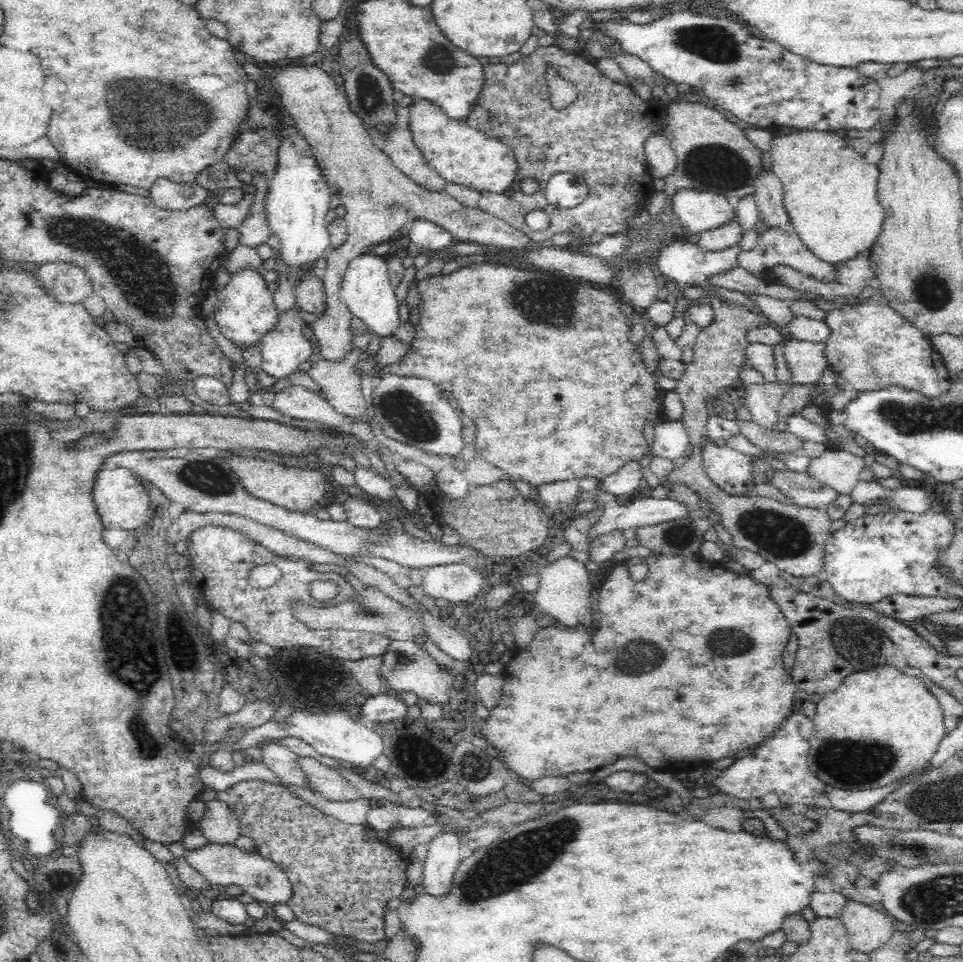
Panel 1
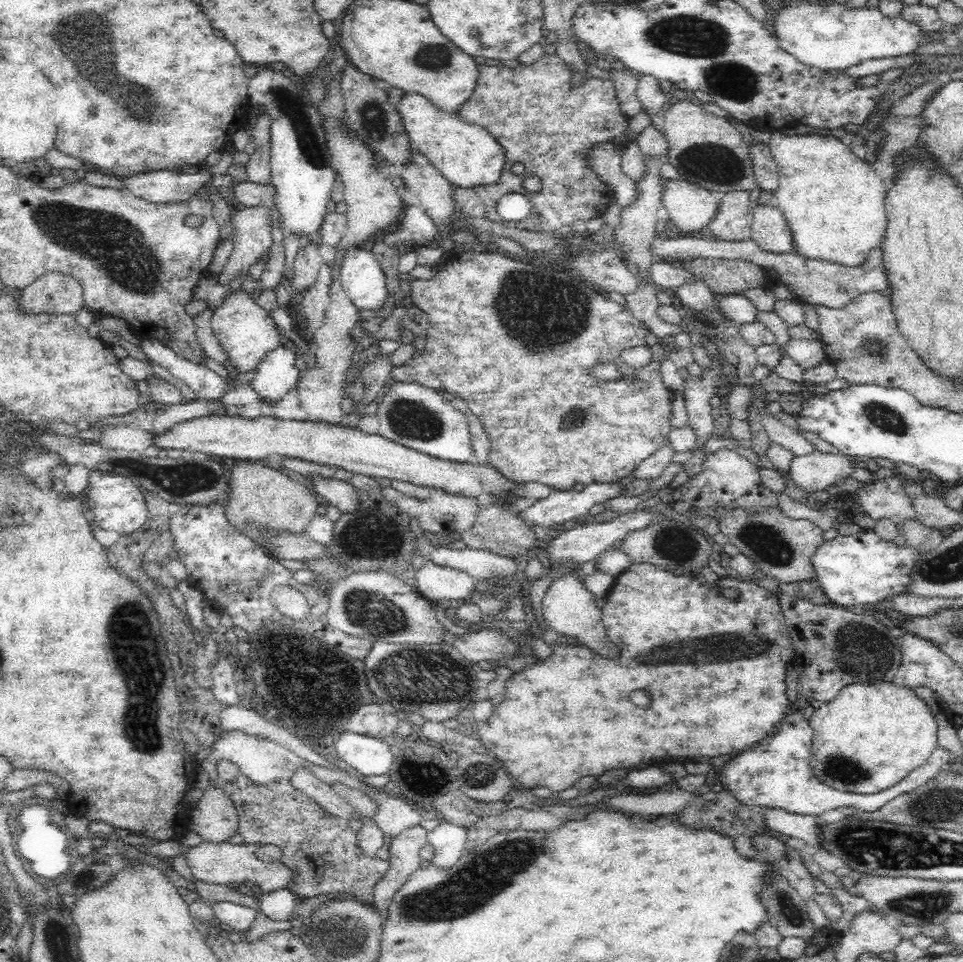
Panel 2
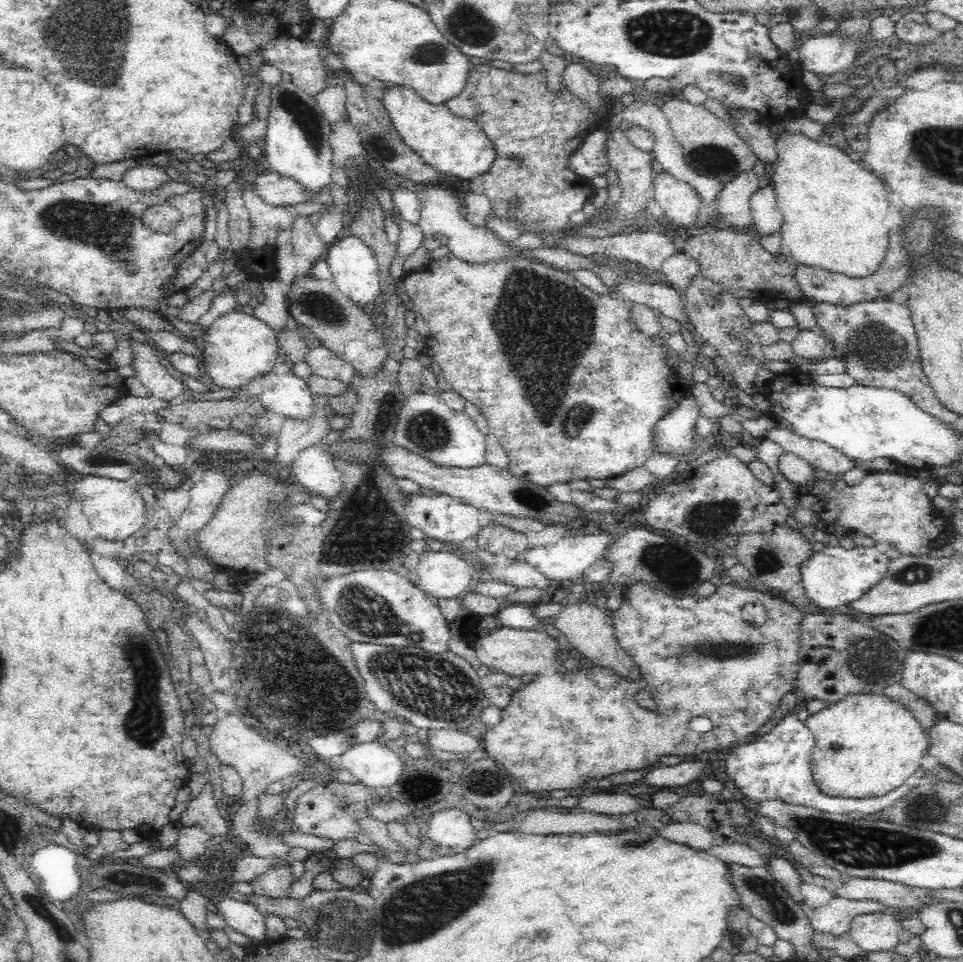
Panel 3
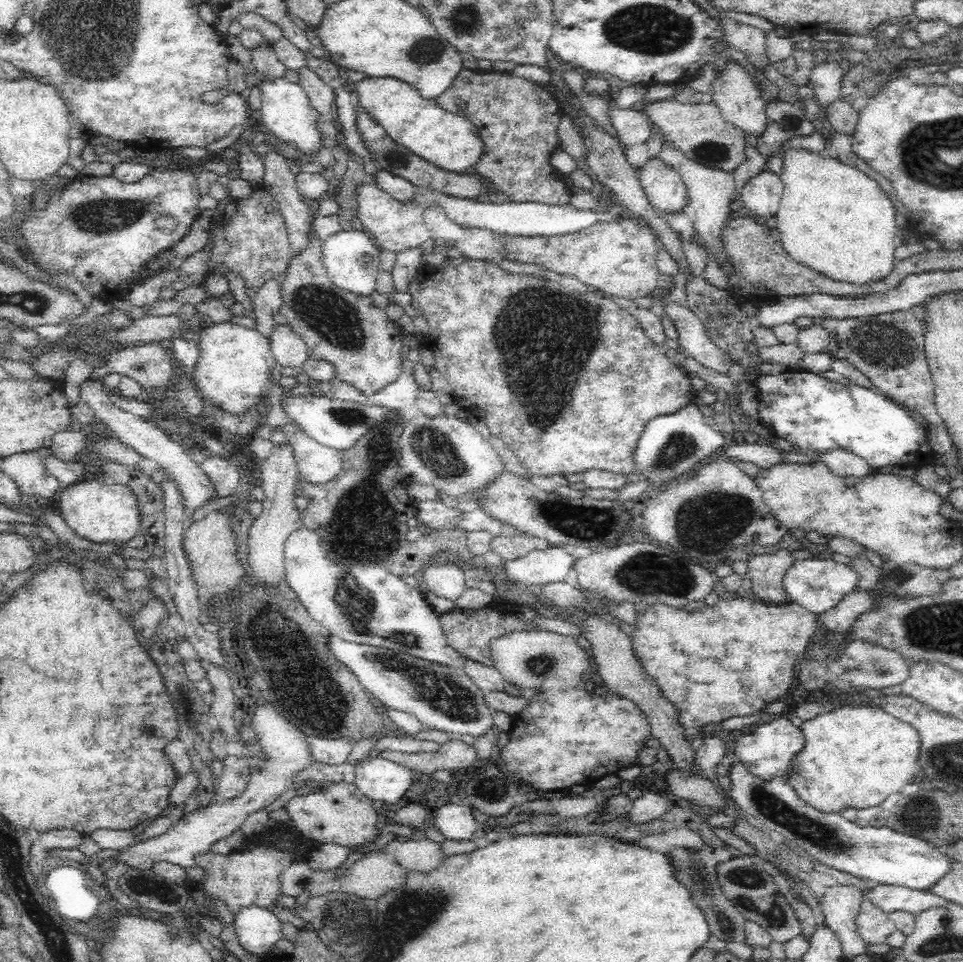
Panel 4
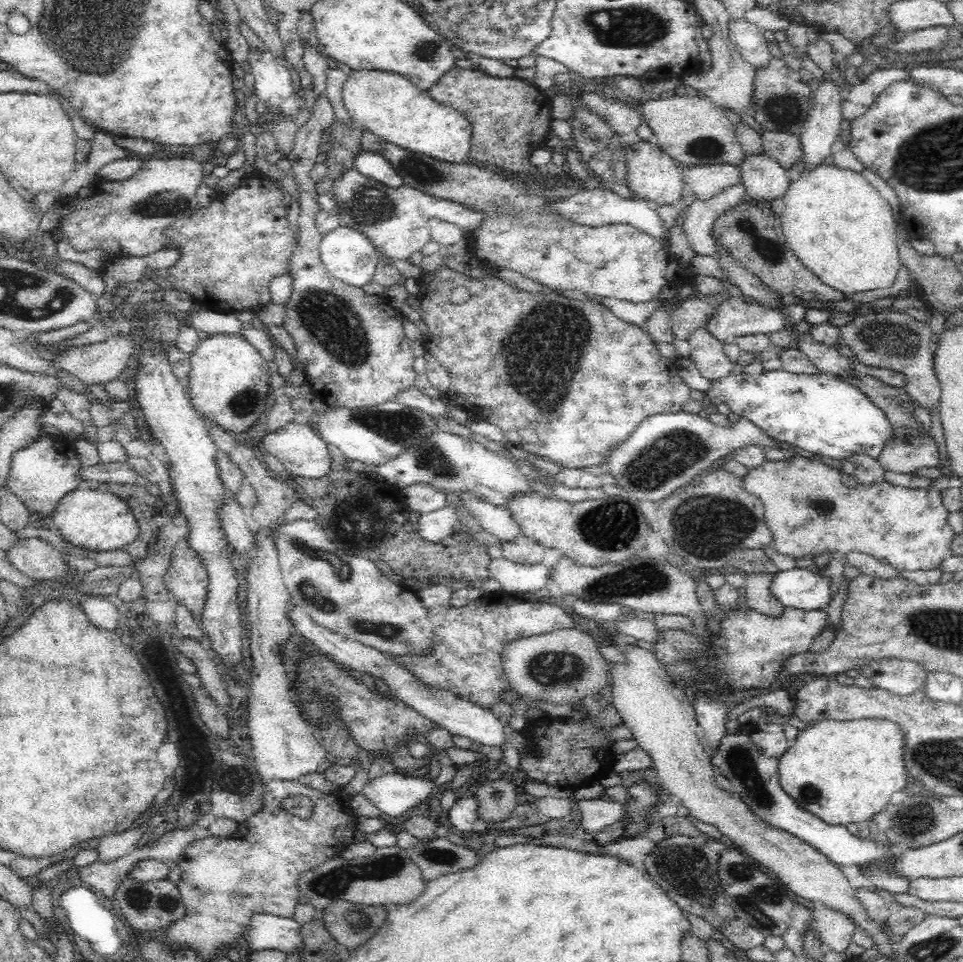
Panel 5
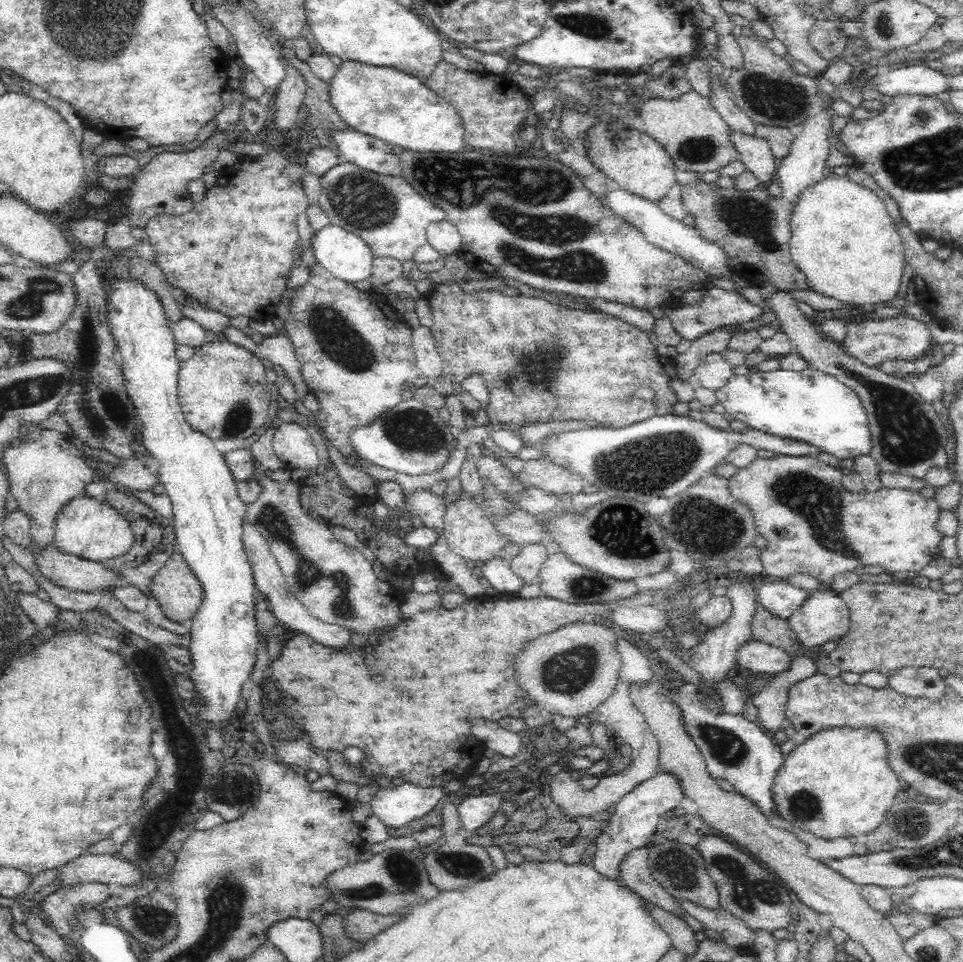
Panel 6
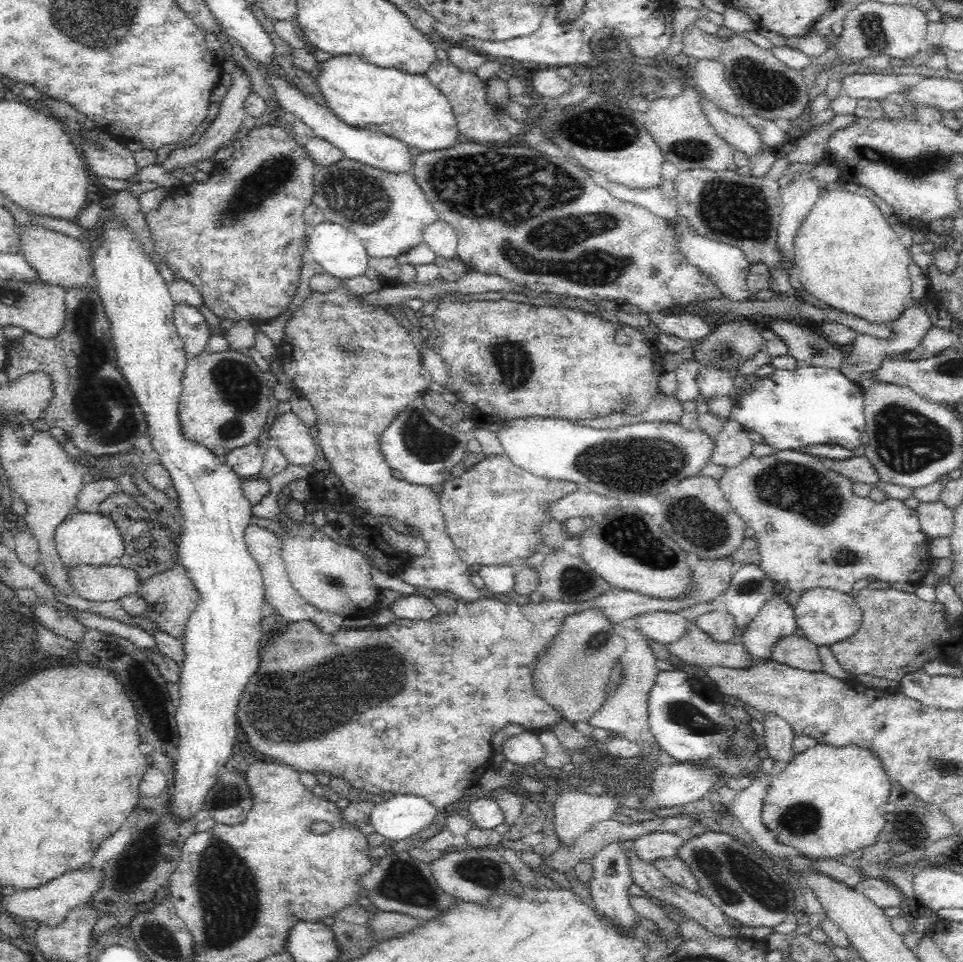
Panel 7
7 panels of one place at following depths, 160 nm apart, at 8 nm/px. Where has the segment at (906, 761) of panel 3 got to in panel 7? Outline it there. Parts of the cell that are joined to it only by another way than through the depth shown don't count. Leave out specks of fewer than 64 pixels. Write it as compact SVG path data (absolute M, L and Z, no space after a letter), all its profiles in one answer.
M818 743L808 750L795 754L785 764L779 774L772 779L768 794L764 798L762 821L776 835L777 840L792 846L794 852L800 852L812 858L834 858L836 855L848 855L854 850L862 850L878 840L885 826L884 804L890 796L890 778L876 752L870 747L848 743L834 746L832 743Z

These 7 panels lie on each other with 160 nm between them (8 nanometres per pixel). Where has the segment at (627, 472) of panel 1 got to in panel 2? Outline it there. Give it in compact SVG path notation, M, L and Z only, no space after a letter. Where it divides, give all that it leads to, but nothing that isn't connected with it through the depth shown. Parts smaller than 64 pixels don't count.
M622 482L590 483L580 492L553 491L548 498L523 510L522 519L545 528L553 528L566 521L583 521L594 504L604 503L610 498L621 496Z

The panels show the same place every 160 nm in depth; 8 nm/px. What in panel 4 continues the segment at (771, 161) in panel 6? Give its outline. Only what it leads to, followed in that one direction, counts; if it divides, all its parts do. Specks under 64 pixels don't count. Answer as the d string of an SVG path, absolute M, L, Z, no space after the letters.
M766 170L754 176L742 190L740 203L750 210L752 218L765 222L777 216L784 185L778 174Z

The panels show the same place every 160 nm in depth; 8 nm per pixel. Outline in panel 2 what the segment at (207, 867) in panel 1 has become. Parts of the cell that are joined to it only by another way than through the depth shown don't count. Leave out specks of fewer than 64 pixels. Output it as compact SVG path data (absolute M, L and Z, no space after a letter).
M202 842L198 846L186 848L184 855L193 877L216 885L242 884L250 882L258 895L270 894L276 890L286 889L290 882L290 869L281 862L262 862L256 857L263 844L230 844L230 842Z

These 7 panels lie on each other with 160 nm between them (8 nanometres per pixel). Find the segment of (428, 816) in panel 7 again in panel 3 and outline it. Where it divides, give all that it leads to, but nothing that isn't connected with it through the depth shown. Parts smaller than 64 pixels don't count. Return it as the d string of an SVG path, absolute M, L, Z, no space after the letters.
M368 741L349 746L337 757L337 762L368 788L390 789L402 774L403 762L400 754L392 752L384 744Z

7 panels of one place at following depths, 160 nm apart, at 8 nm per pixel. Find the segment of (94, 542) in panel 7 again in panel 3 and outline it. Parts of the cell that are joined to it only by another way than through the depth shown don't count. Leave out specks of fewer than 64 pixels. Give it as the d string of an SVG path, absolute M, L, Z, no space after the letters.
M91 474L80 477L72 486L73 492L75 498L82 502L82 511L100 539L125 539L142 528L145 523L145 505L137 486L127 481Z

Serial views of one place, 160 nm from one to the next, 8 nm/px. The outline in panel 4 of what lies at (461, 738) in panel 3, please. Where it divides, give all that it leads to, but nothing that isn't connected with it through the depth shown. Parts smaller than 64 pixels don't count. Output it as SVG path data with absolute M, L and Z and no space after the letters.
M450 734L444 744L440 744L438 752L418 752L415 755L403 753L400 751L383 751L377 753L377 756L384 756L396 764L412 770L416 768L417 772L430 774L434 768L446 768L446 770L458 770L462 768L472 768L472 765L478 760L477 750L462 742L456 734Z

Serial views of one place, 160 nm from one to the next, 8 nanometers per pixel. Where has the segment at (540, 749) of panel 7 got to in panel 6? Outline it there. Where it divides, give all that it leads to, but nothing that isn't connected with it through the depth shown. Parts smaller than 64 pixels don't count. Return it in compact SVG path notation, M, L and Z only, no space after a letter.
M472 718L468 720L470 734L478 738L484 748L490 748L504 757L512 758L522 749L521 736L508 731L503 725L486 718Z

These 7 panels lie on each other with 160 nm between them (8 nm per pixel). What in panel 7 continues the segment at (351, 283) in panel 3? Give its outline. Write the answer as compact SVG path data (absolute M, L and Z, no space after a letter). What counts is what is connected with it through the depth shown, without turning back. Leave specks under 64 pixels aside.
M322 222L309 228L307 237L307 257L321 265L326 274L336 280L365 274L370 257L363 243L344 226Z

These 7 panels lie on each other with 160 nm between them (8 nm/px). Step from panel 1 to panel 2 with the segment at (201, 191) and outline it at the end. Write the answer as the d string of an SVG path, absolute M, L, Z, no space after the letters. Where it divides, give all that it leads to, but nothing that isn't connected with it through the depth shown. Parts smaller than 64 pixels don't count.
M209 168L196 174L154 170L150 174L116 179L124 182L125 188L130 189L138 198L152 204L178 204L196 198L200 188L212 182L212 172Z

